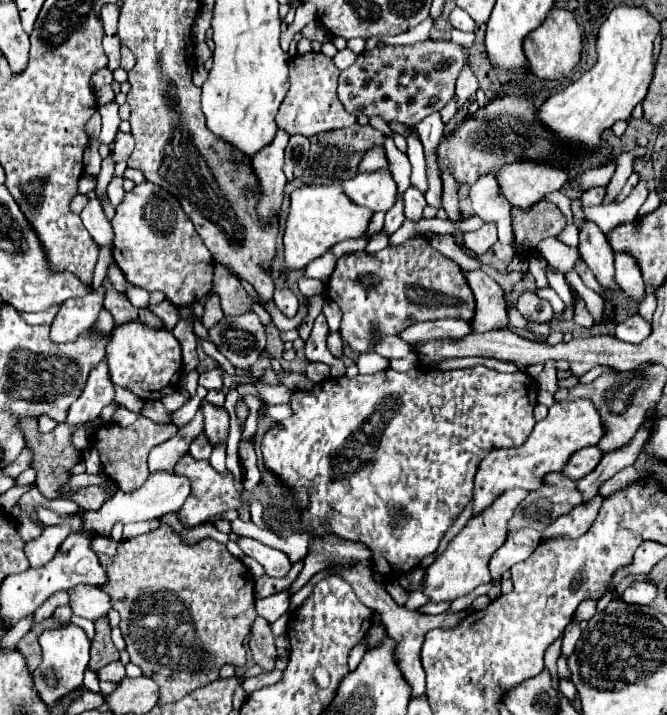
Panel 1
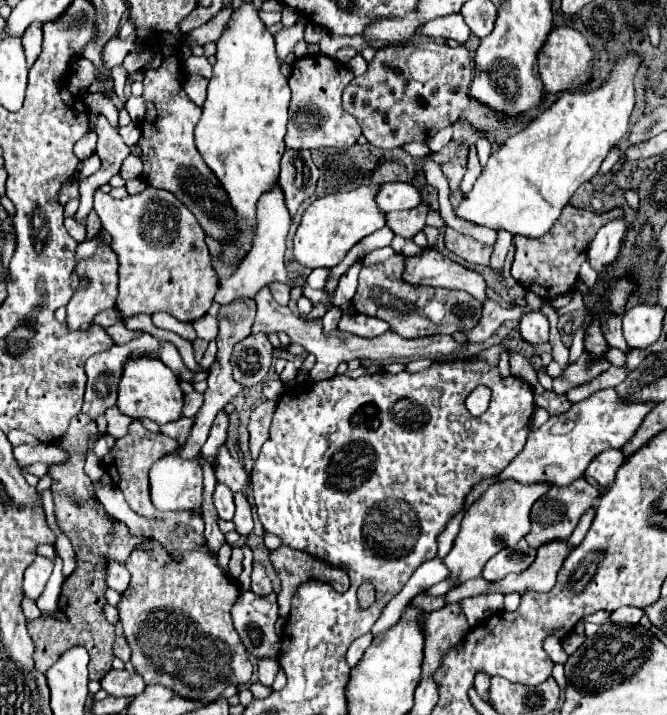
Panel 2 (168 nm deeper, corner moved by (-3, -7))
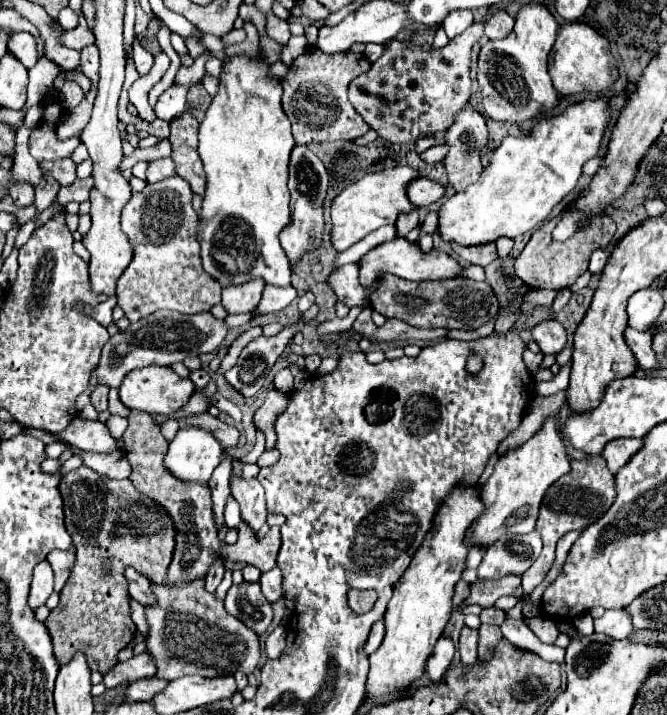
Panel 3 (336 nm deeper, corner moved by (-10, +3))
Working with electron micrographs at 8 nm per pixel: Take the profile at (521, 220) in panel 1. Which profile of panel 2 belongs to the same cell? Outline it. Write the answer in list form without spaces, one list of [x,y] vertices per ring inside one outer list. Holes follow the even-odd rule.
[[[572,204],[564,206],[560,218],[554,222],[552,230],[540,238],[524,238],[524,236],[514,236],[514,246],[516,246],[516,256],[512,262],[512,276],[526,288],[536,292],[544,300],[552,300],[558,294],[566,294],[574,290],[576,280],[578,280],[578,270],[580,264],[586,258],[586,248],[590,240],[596,236],[602,224],[622,216],[622,208],[612,208],[604,214],[596,214],[584,208],[576,208]]]

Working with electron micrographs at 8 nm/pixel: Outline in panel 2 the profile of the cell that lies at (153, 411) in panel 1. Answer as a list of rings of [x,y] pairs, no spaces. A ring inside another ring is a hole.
[[[178,418],[176,422],[170,422],[170,424],[160,426],[160,432],[166,434],[166,436],[172,436],[172,438],[178,440],[180,444],[184,444],[184,442],[186,442],[184,438],[188,436],[192,422],[194,422],[194,420],[190,420],[190,418]]]

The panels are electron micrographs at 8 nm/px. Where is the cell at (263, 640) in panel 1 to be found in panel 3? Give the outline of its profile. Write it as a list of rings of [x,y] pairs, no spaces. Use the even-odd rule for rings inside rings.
[[[233,584],[225,596],[225,610],[257,634],[263,634],[273,620],[273,606],[261,594],[259,584]]]

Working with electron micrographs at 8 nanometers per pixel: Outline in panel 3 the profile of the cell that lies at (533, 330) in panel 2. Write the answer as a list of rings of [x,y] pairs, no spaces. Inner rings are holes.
[[[557,320],[541,322],[533,328],[533,340],[539,344],[541,354],[559,354],[567,344],[565,328]]]

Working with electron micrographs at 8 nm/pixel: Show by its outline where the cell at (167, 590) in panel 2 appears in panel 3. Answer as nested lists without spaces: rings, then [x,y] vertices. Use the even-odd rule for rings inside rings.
[[[201,578],[191,584],[179,584],[177,588],[167,588],[165,584],[151,586],[157,604],[145,608],[149,622],[147,650],[157,662],[159,678],[175,680],[185,674],[215,678],[233,674],[235,670],[251,674],[259,662],[259,636],[241,620],[227,614],[223,602],[215,594],[205,592],[203,584],[205,580]]]

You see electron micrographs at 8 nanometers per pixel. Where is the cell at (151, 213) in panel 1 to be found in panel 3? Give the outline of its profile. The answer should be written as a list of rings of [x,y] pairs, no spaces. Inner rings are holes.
[[[173,176],[157,184],[147,184],[145,190],[133,194],[123,208],[121,226],[133,246],[133,260],[117,280],[117,300],[131,322],[145,318],[159,308],[181,314],[199,314],[221,302],[219,282],[201,268],[197,242],[199,218],[191,206],[191,198],[193,192],[187,180]]]

